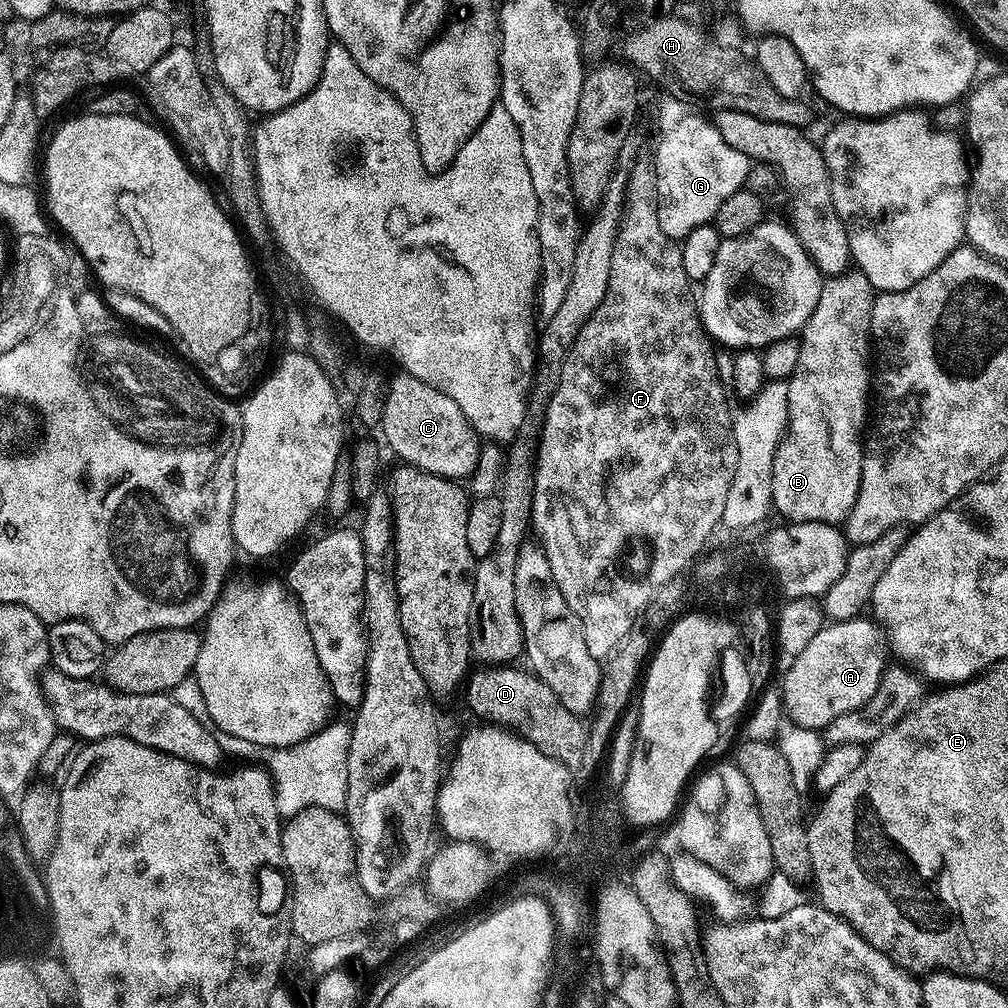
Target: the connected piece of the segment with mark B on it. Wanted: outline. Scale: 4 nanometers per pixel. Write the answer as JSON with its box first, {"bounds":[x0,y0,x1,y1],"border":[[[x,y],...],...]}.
{"bounds":[772,270,877,525],"border":[[[845,270],[839,275],[829,276],[823,281],[818,294],[818,306],[814,306],[814,314],[810,314],[810,318],[798,333],[800,342],[798,366],[792,377],[786,381],[788,385],[786,435],[776,447],[776,453],[772,459],[772,508],[775,511],[780,511],[788,519],[788,522],[843,525],[844,520],[848,517],[848,512],[854,506],[854,498],[858,498],[858,486],[864,461],[864,446],[861,440],[862,433],[866,428],[866,417],[870,412],[870,333],[872,331],[872,307],[876,298],[877,293],[870,286],[866,274],[862,274],[858,270]]]}

